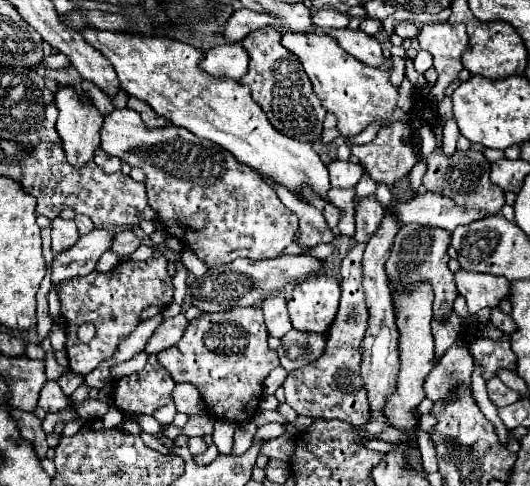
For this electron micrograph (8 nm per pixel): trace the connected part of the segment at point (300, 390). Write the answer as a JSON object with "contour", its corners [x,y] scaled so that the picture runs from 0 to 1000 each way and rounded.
{"contour":[[[675,500],[642,541],[642,595],[645,615],[638,644],[623,669],[619,698],[611,726],[585,751],[547,763],[536,784],[536,813],[540,829],[562,850],[589,862],[642,862],[660,874],[691,874],[698,870],[698,829],[691,800],[683,792],[679,776],[679,706],[687,698],[691,673],[694,673],[694,636],[687,619],[687,595],[683,595],[683,521],[687,500]]]}

